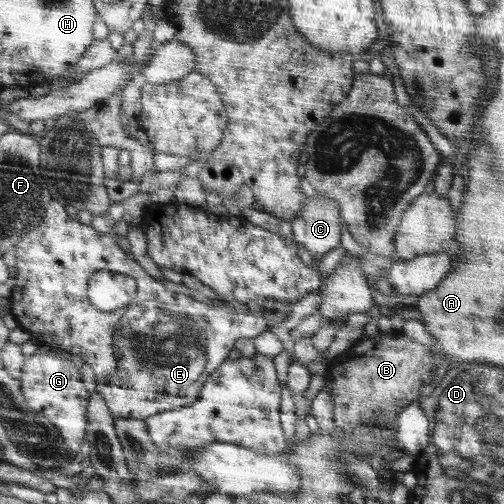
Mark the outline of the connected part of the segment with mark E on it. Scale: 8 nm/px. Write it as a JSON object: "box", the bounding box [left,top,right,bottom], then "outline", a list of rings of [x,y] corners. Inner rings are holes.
{"box":[10,200,294,420],"outline":[[[53,200],[48,206],[48,211],[46,212],[43,223],[38,226],[38,229],[32,230],[32,232],[26,234],[26,237],[18,244],[17,250],[15,251],[18,258],[17,267],[19,268],[19,273],[16,277],[18,283],[10,297],[10,311],[13,313],[14,318],[20,326],[30,331],[35,336],[38,336],[42,344],[60,348],[67,354],[78,354],[78,356],[81,356],[85,362],[93,367],[96,376],[97,390],[99,394],[107,400],[112,414],[117,418],[137,418],[146,420],[150,418],[150,416],[156,416],[167,410],[178,410],[185,406],[190,406],[194,404],[194,402],[198,402],[198,400],[201,399],[205,384],[210,380],[210,374],[214,374],[214,372],[230,358],[231,352],[237,348],[238,341],[241,340],[241,338],[254,338],[261,332],[268,331],[268,326],[286,320],[294,307],[294,305],[290,303],[278,303],[276,300],[271,300],[270,298],[270,300],[261,307],[262,316],[254,316],[250,311],[248,313],[242,313],[242,311],[234,310],[226,304],[223,306],[211,306],[210,304],[206,304],[206,302],[198,302],[198,300],[194,300],[194,297],[191,297],[190,294],[174,292],[174,290],[170,290],[163,281],[160,282],[160,280],[156,280],[154,276],[150,276],[150,274],[148,274],[148,272],[136,261],[136,258],[132,259],[132,256],[128,254],[127,250],[118,244],[118,237],[120,237],[120,235],[116,235],[114,232],[105,235],[99,234],[98,230],[93,228],[92,225],[82,222],[78,217],[72,218],[72,216],[68,214],[68,210],[66,210],[66,205],[62,202]],[[100,270],[118,271],[119,273],[122,272],[128,275],[134,275],[139,282],[138,296],[134,298],[134,302],[122,308],[122,310],[114,310],[112,312],[99,310],[91,302],[89,284],[90,279],[96,275],[96,272],[100,272]]]}

